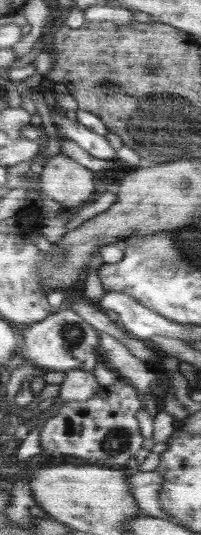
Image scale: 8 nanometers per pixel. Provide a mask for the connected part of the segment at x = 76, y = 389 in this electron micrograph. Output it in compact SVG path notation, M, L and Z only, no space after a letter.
M82 369L66 372L64 381L60 385L58 397L64 401L88 400L101 393L102 387L94 375Z

